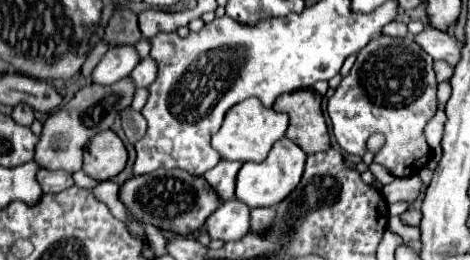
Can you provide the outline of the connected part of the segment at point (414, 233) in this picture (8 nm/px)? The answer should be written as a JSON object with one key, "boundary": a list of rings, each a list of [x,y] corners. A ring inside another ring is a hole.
{"boundary":[[[402,223],[402,229],[400,229],[400,233],[397,233],[397,234],[402,237],[405,243],[411,240],[420,239],[420,236],[421,236],[419,226],[406,225],[404,223]]]}

